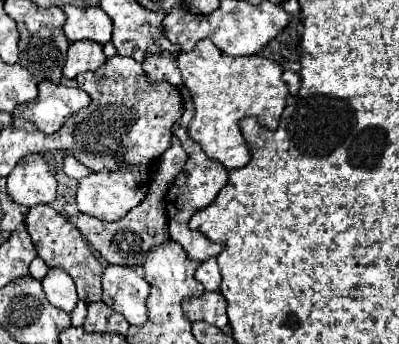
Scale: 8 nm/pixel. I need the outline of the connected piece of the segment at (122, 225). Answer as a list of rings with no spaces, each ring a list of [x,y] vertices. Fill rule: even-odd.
[[[172,136],[172,146],[160,158],[160,164],[158,164],[156,174],[154,174],[154,180],[150,184],[148,196],[136,208],[132,208],[132,212],[128,212],[118,222],[101,221],[92,216],[88,216],[88,214],[80,214],[78,216],[78,220],[76,220],[78,230],[94,246],[94,250],[100,254],[100,258],[104,262],[118,264],[118,266],[128,266],[132,270],[138,270],[138,268],[142,268],[144,258],[148,256],[148,250],[152,250],[152,246],[158,246],[158,244],[168,242],[164,196],[166,196],[168,188],[173,184],[176,174],[182,170],[184,162],[186,162],[186,152],[182,150],[180,140],[176,136]]]

